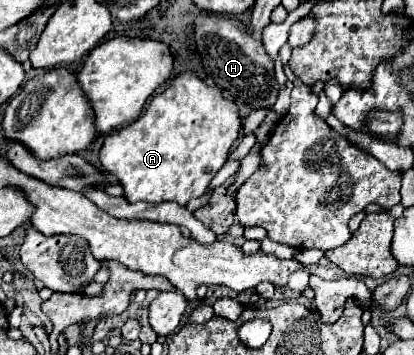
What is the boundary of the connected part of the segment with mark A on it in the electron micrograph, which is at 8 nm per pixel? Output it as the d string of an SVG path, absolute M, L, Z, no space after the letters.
M182 73L174 79L174 83L160 95L156 95L146 111L130 125L114 131L106 137L100 149L100 163L104 171L114 175L124 189L124 197L130 203L146 201L146 203L162 203L162 201L176 201L186 205L190 199L204 195L212 177L228 159L228 149L238 137L240 129L240 115L234 101L222 97L220 89L208 87L202 79L194 73Z

